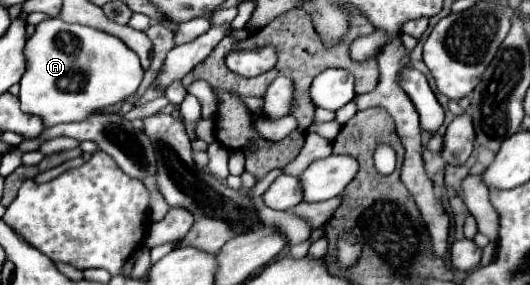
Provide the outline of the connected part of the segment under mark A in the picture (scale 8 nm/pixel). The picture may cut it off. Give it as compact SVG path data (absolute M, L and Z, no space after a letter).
M46 18L36 26L34 34L26 42L24 60L26 60L26 70L22 74L20 94L18 94L22 112L42 116L46 126L54 126L60 122L78 122L90 116L90 112L126 100L136 92L144 74L136 52L130 52L130 48L126 48L122 40L114 38L112 34L94 30L90 26L68 24L60 18Z

